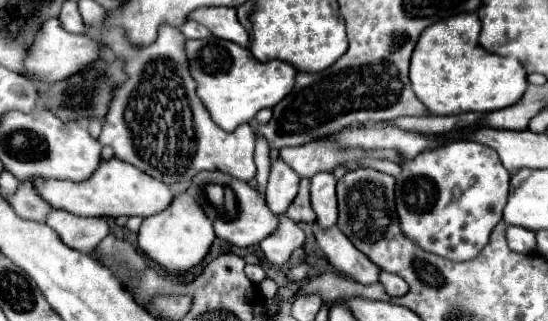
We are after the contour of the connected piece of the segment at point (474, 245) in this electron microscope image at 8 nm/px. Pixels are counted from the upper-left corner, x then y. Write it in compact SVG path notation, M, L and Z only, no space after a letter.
M456 140L434 150L426 150L416 158L402 164L402 172L396 178L396 210L402 226L402 234L410 238L422 250L430 250L452 262L466 262L476 258L486 246L494 226L502 222L502 210L508 200L510 172L502 166L498 154L490 146L482 146L470 140Z

